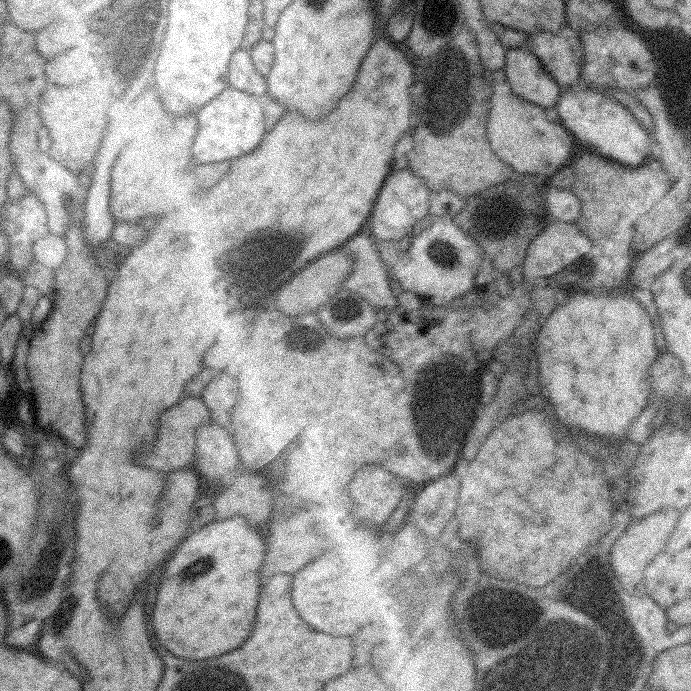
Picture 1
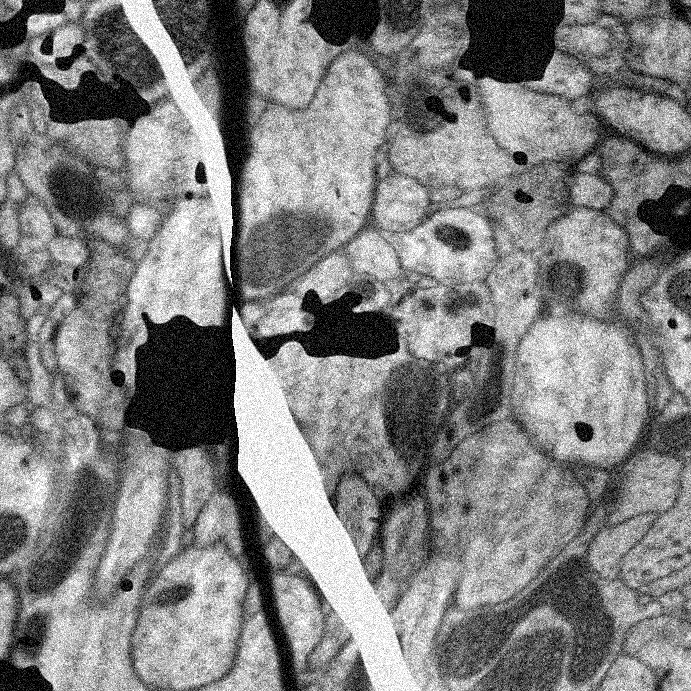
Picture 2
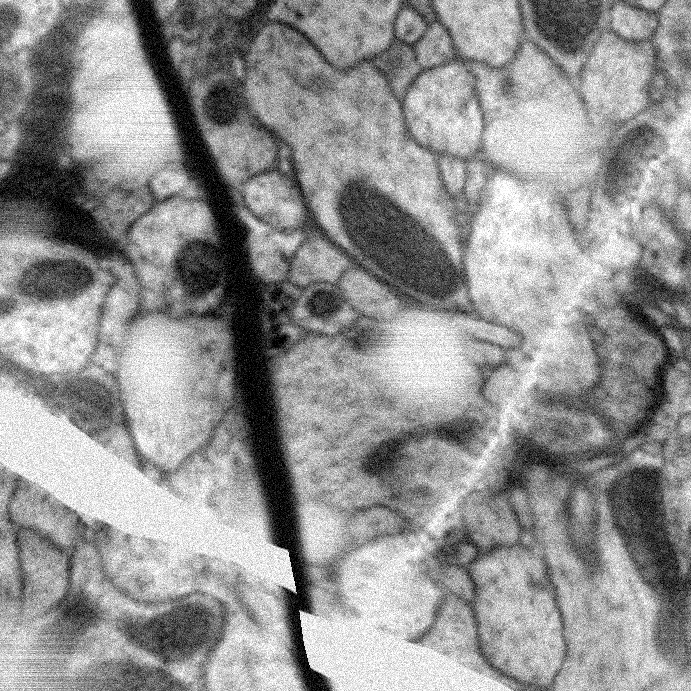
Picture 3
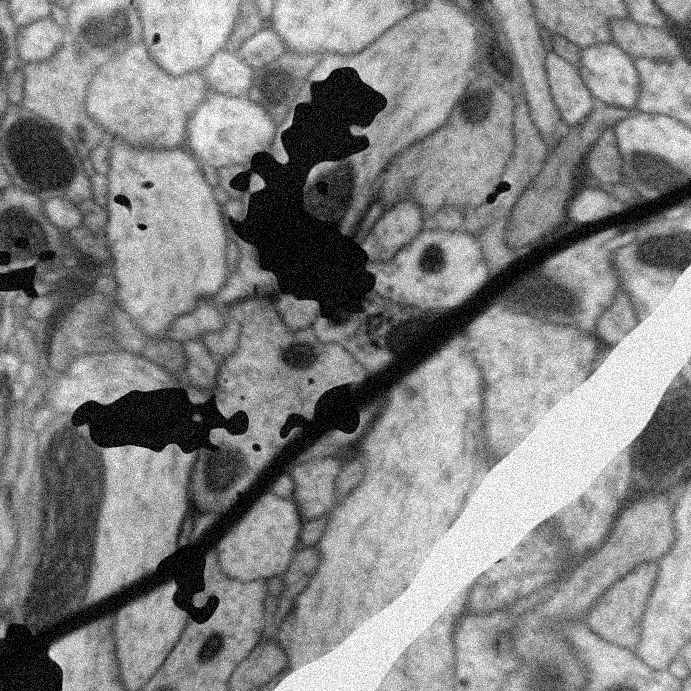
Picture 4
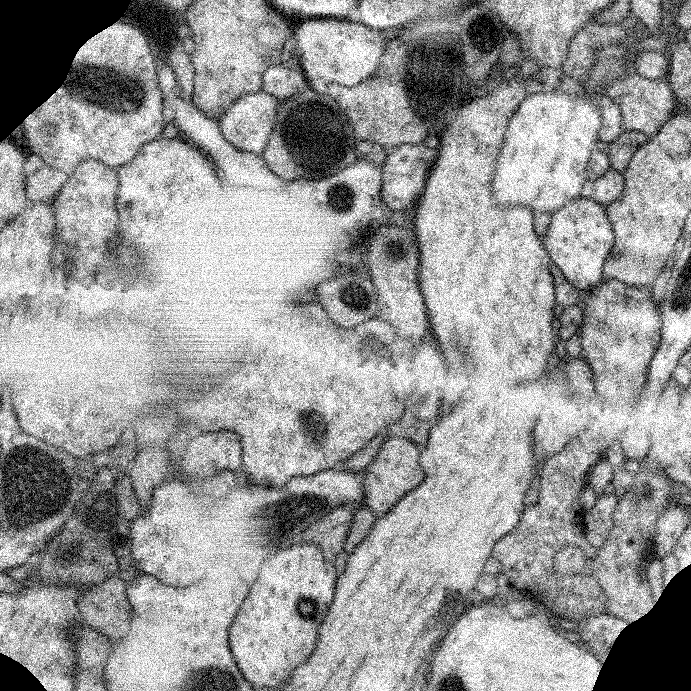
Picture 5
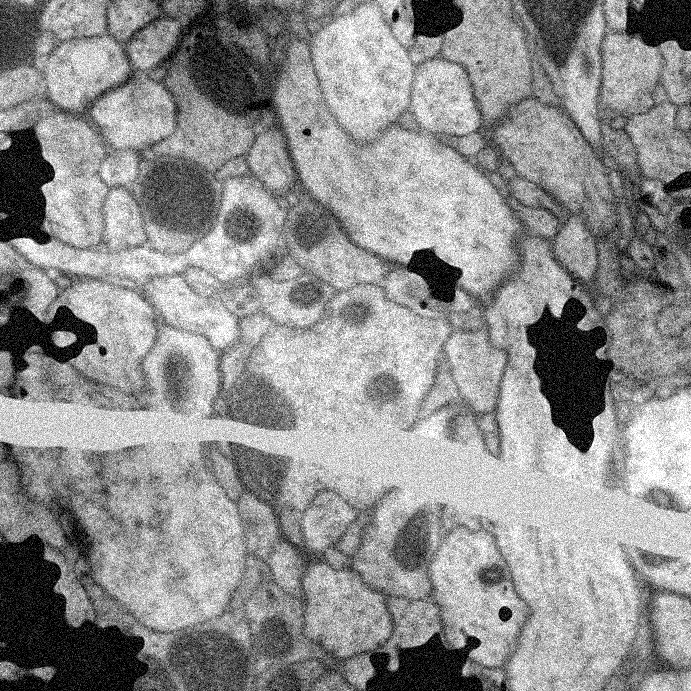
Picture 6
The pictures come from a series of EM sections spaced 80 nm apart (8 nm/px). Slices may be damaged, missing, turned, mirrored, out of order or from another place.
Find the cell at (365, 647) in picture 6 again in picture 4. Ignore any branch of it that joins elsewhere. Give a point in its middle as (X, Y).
(257, 541)

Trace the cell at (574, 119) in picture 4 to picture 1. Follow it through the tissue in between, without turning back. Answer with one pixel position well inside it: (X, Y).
(529, 79)

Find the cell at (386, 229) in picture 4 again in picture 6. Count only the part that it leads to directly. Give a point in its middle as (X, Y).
(269, 159)

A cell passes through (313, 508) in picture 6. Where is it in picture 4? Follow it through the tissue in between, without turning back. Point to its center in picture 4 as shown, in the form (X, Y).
(316, 486)

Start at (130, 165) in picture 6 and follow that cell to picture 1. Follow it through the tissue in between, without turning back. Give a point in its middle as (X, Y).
(562, 204)

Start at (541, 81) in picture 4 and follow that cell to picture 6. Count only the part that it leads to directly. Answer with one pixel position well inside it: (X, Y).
(140, 113)

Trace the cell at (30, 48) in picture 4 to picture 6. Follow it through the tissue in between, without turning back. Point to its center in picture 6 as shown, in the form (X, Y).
(620, 13)

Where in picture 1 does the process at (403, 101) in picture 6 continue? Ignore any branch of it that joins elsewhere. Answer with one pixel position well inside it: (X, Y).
(319, 41)

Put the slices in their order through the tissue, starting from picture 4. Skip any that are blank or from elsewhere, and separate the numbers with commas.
4, 3, 2, 1, 5, 6

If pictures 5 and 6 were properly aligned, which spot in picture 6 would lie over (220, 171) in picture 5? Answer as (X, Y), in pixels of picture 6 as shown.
(128, 285)

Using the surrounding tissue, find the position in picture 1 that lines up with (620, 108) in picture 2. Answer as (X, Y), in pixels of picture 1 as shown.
(584, 123)

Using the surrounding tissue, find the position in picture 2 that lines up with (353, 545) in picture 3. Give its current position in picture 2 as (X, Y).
(294, 573)

